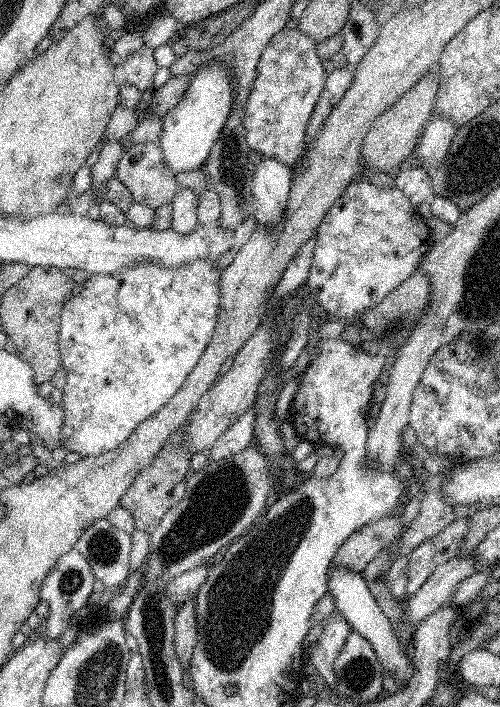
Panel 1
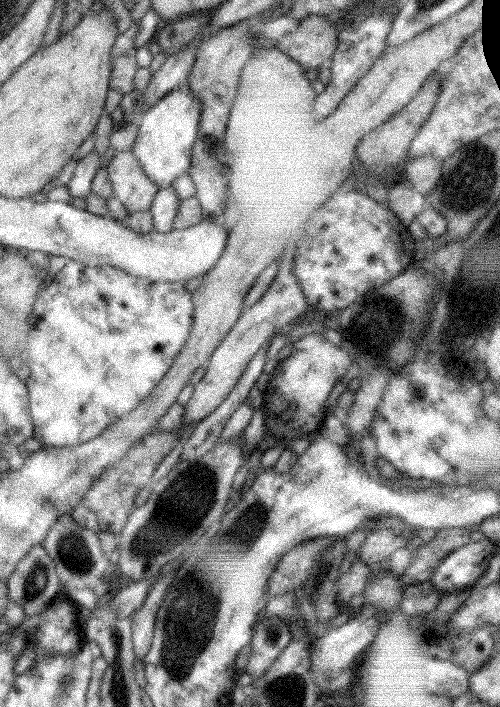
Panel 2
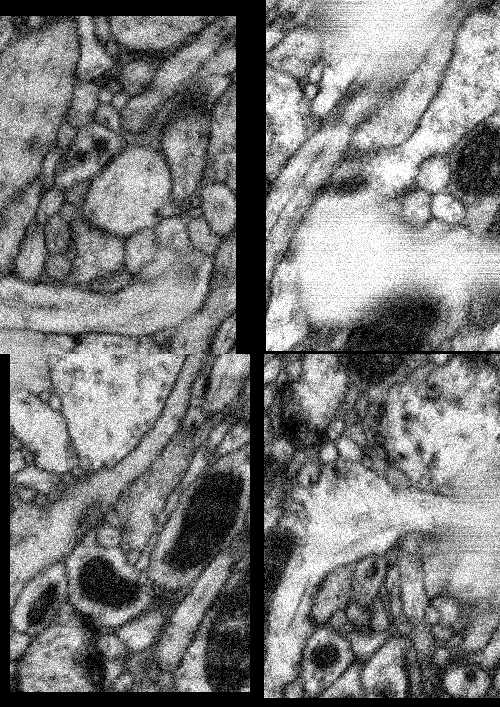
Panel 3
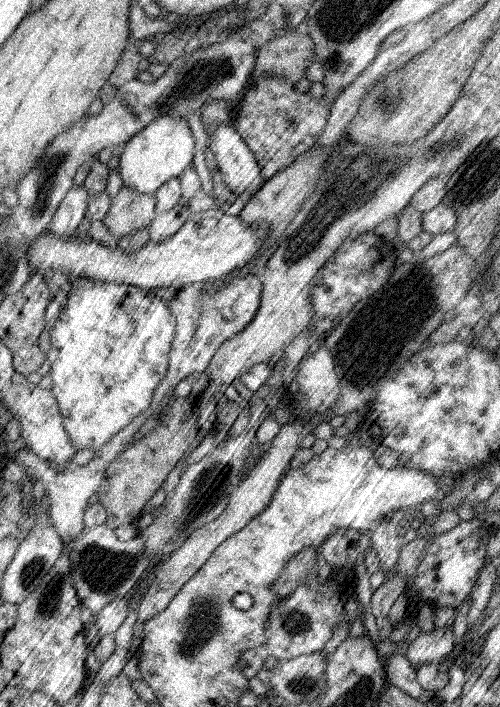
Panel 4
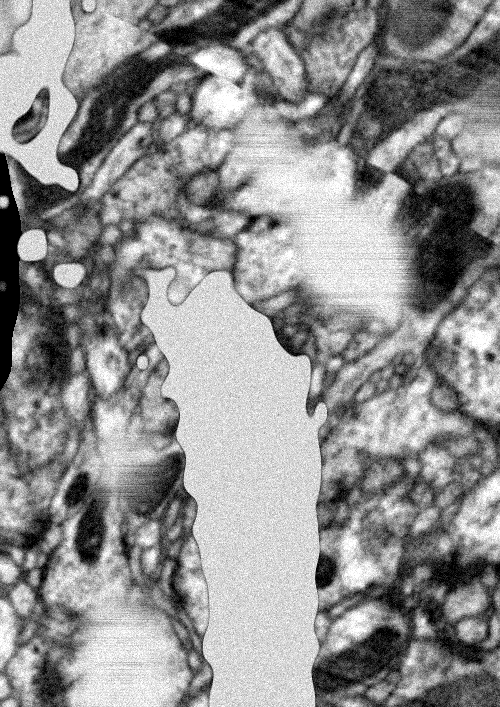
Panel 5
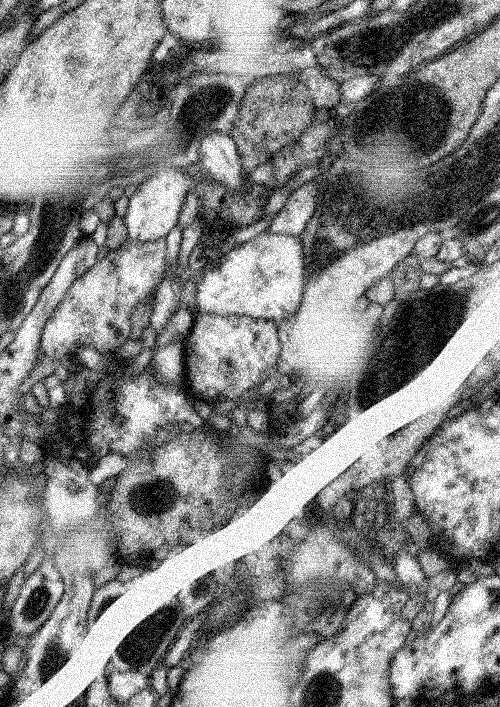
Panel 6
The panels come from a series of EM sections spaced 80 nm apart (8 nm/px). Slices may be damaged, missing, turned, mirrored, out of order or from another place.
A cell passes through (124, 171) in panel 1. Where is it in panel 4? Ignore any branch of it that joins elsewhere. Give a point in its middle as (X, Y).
(128, 213)

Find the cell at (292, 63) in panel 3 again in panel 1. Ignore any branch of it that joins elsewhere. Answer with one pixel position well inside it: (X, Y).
(328, 9)

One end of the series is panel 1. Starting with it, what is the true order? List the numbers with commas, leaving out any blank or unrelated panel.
1, 2, 3, 4, 5, 6

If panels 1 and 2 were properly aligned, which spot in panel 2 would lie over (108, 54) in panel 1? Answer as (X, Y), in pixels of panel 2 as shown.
(96, 59)

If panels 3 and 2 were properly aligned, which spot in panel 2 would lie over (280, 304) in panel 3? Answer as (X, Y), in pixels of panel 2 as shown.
(281, 284)

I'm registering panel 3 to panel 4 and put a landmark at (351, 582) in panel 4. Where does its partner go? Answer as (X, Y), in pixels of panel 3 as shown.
(373, 603)

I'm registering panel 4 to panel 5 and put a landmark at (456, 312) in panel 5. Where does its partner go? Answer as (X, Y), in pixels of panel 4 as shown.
(399, 381)

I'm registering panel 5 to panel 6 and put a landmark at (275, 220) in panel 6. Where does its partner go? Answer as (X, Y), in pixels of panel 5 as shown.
(320, 110)

